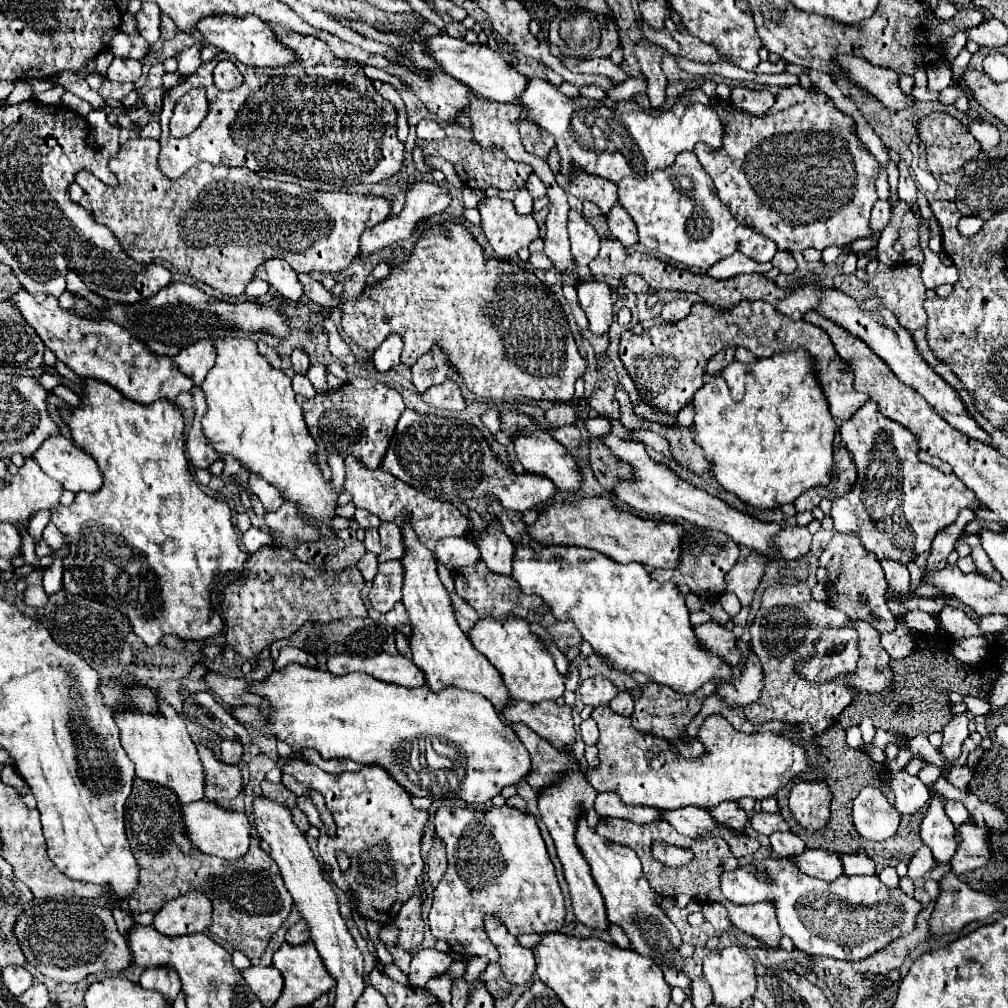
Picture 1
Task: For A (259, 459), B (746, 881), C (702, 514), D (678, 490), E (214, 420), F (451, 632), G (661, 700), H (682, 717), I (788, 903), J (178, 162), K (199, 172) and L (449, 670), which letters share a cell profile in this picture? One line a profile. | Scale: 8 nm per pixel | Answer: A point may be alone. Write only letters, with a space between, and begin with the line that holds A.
A E
B I
C D
F L
G H
J
K

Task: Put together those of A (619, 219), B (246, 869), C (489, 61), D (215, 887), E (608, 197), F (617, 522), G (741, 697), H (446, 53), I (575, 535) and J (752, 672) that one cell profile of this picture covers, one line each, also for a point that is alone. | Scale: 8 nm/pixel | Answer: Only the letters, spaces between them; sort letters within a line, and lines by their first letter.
A
B D
C H
E
F I
G J

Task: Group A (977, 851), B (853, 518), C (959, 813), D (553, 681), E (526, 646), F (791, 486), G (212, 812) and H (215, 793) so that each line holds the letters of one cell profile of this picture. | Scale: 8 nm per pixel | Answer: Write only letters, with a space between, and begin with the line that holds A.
A
B
C
D E
F
G
H

